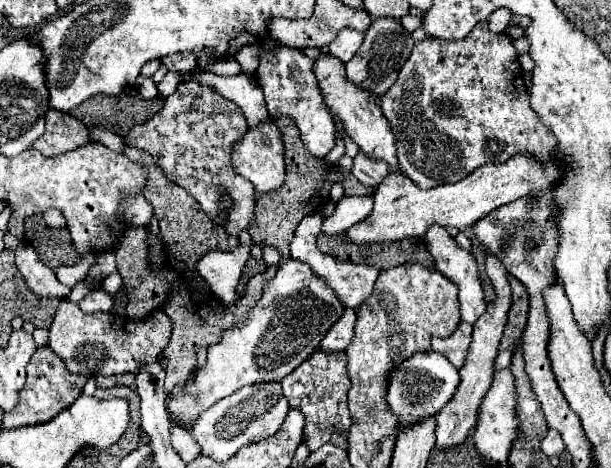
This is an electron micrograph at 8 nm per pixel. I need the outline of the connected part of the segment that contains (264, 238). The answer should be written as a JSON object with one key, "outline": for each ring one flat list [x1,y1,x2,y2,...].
{"outline":[[275,118,273,120,281,132,281,140,285,146,285,182,275,192,267,192,265,196,257,198,257,210,255,210,255,224,251,226,249,234,255,244,259,246,275,246,283,260,291,258,289,244,295,236,295,228,303,216,311,214,313,210,321,208,329,200,329,188,335,182,333,166,327,164,323,158,315,158,309,154,309,150,299,140,299,130,291,118]]}

